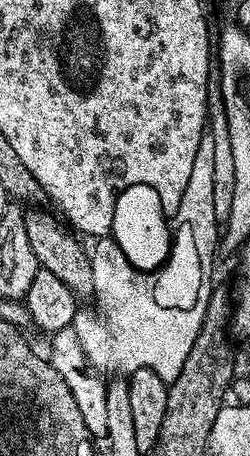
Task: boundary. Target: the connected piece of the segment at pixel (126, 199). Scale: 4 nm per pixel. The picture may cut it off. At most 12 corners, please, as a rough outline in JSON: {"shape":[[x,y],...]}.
{"shape":[[150,185],[116,198],[110,232],[133,270],[167,261],[172,231]]}

